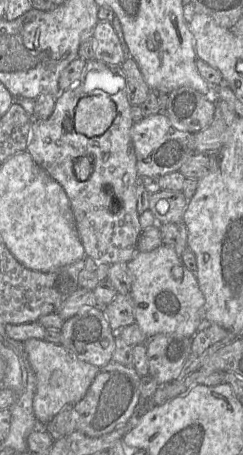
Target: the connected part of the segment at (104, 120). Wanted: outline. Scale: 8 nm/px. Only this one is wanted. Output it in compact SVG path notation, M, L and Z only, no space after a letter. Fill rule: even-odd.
M106 94L81 98L75 108L74 129L89 138L101 136L112 125L116 105Z

